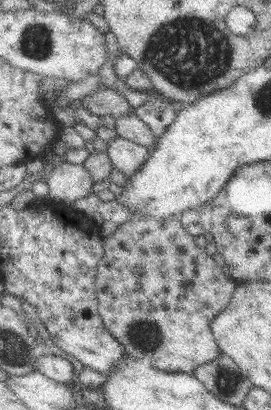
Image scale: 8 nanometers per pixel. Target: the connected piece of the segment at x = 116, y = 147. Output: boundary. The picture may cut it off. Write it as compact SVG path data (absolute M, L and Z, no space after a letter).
M119 136L109 143L108 154L114 163L114 167L131 177L151 155L151 149L144 145Z

